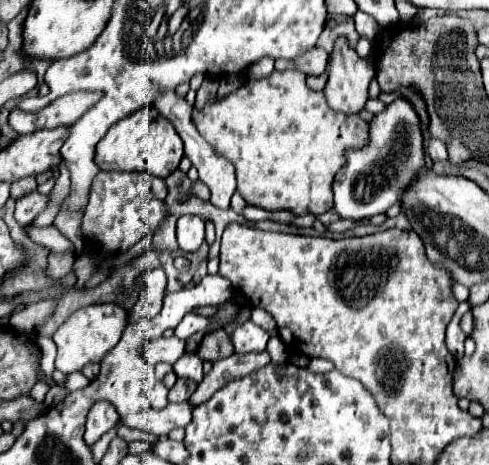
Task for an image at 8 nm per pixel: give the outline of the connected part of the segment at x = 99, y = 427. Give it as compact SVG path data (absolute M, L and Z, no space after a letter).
M98 401L88 411L88 423L86 423L86 443L92 445L100 439L100 435L108 429L112 429L118 423L118 413L114 411L112 403Z

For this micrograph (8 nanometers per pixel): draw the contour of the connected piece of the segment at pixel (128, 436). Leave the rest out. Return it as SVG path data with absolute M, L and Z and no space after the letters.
M120 427L118 429L118 437L126 439L126 441L150 441L154 443L156 437L152 433L146 433L146 431L138 431L138 429L130 429L130 427Z

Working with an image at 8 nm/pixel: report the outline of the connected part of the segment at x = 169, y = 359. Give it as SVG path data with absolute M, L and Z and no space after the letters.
M160 337L158 341L154 343L148 343L144 347L144 357L150 361L150 363L160 363L160 361L166 361L166 363L176 363L182 355L186 353L186 341L184 339L178 339L178 337Z

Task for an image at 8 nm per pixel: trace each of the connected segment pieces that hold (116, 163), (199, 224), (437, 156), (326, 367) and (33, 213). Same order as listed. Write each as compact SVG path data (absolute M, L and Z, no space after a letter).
M142 107L110 127L96 147L94 161L100 171L146 171L152 177L166 179L174 169L178 169L183 156L183 141L172 123L164 115L158 115L154 107Z
M182 215L176 223L176 235L184 253L198 251L204 243L204 219L198 215Z
M430 139L430 147L428 147L428 153L432 157L432 161L440 161L440 163L446 163L448 161L448 151L446 151L446 145L440 141L440 139Z
M312 357L306 369L312 371L312 373L328 373L328 371L334 369L334 365L332 365L330 361L324 361L324 359L316 359L316 357Z
M30 191L24 197L16 199L16 211L14 217L18 221L20 227L26 227L32 223L32 219L36 219L46 207L48 207L50 197L42 195L40 191Z

